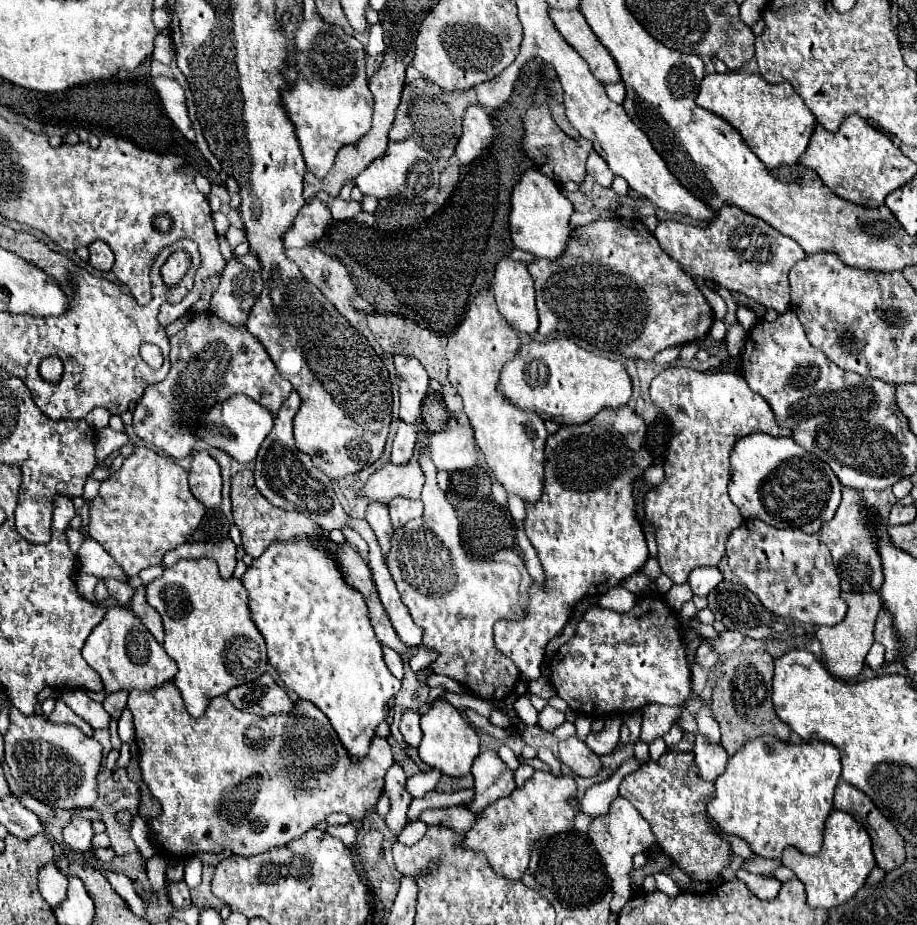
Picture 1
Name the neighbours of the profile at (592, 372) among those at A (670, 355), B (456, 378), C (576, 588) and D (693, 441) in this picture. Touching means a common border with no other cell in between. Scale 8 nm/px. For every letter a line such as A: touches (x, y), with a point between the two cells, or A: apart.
A: apart
B: touches (504, 395)
C: touches (594, 416)
D: apart

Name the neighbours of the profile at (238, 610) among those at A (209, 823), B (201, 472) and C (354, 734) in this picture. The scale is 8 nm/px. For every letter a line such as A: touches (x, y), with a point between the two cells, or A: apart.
A: touches (184, 703)
B: apart
C: touches (254, 621)

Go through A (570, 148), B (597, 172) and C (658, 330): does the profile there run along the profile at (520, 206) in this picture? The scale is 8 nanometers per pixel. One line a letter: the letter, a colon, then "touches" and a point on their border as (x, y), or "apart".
A: touches (547, 176)
B: apart
C: touches (562, 253)

